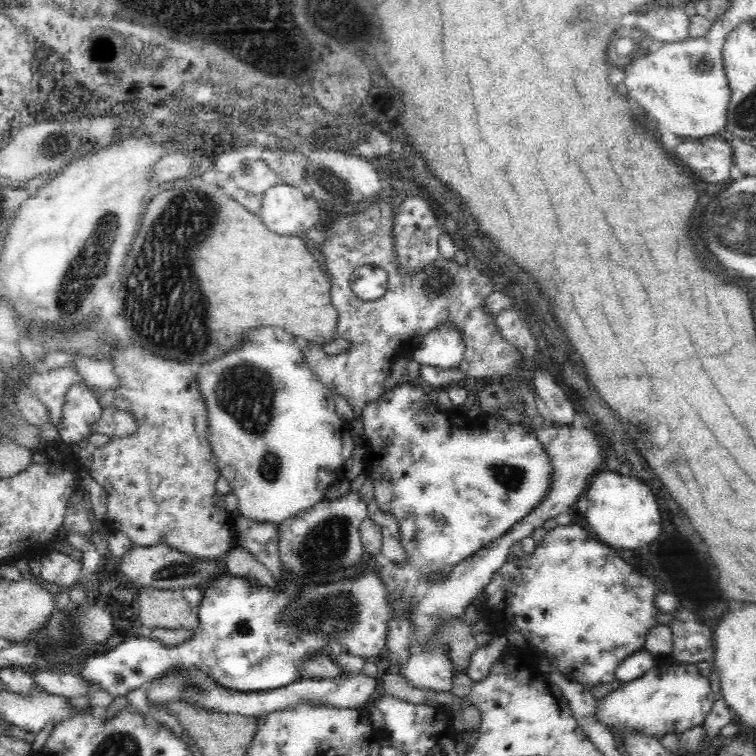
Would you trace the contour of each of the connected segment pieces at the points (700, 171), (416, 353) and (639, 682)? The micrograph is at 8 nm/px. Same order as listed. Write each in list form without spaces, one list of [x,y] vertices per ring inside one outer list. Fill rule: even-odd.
[[[718,137],[702,138],[701,141],[682,141],[680,145],[670,147],[676,158],[681,158],[686,166],[690,167],[690,172],[704,182],[724,182],[730,177],[732,168],[732,151],[728,141]]]
[[[451,326],[429,330],[411,354],[420,365],[429,365],[441,370],[458,367],[463,360],[462,337]]]
[[[669,657],[658,659],[641,678],[624,683],[622,688],[608,694],[598,706],[596,721],[659,739],[666,733],[680,735],[685,730],[702,725],[715,702],[709,678],[702,676],[695,664]]]

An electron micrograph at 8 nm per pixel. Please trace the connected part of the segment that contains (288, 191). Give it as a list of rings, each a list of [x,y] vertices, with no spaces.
[[[286,184],[267,188],[262,196],[260,218],[276,234],[294,234],[312,229],[318,222],[319,202],[306,198],[300,189]]]

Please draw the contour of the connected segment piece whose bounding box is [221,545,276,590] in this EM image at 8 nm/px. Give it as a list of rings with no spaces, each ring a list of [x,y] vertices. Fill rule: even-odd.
[[[235,545],[221,559],[223,571],[227,575],[245,577],[251,576],[257,583],[268,586],[270,590],[276,590],[276,581],[271,571],[258,562],[256,558],[244,548]]]

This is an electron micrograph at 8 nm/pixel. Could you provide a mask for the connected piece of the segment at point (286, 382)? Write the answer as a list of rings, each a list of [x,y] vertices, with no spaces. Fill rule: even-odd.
[[[265,326],[248,330],[240,348],[226,358],[202,364],[196,375],[208,407],[208,441],[219,472],[228,480],[230,492],[238,497],[237,512],[242,517],[257,524],[280,525],[325,500],[330,485],[345,478],[344,464],[355,448],[350,422],[338,417],[333,392],[308,367],[297,338],[284,329]]]

